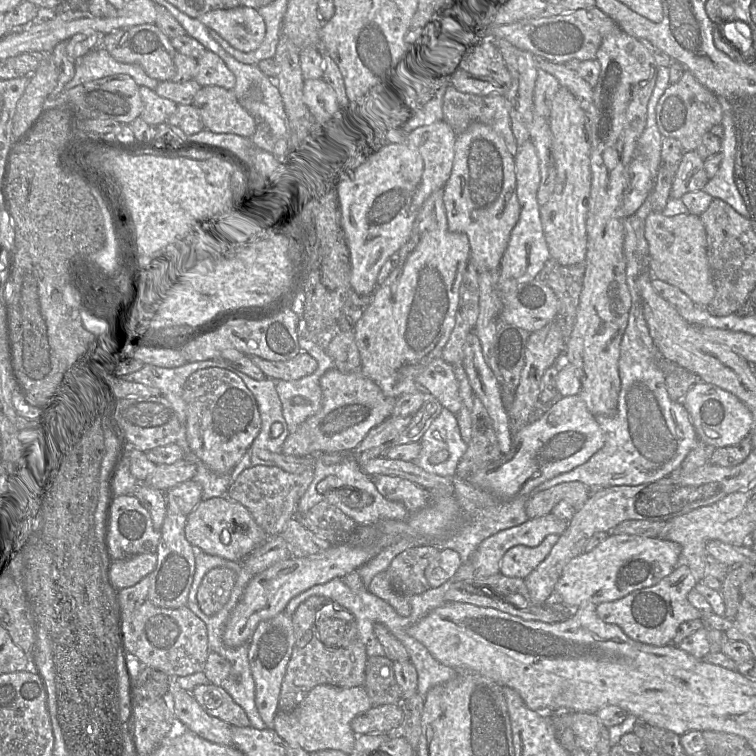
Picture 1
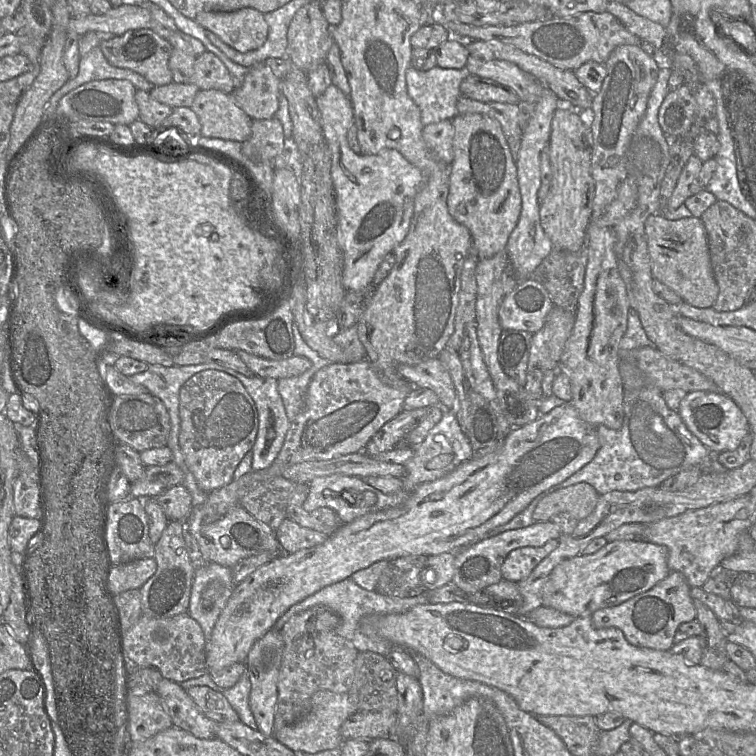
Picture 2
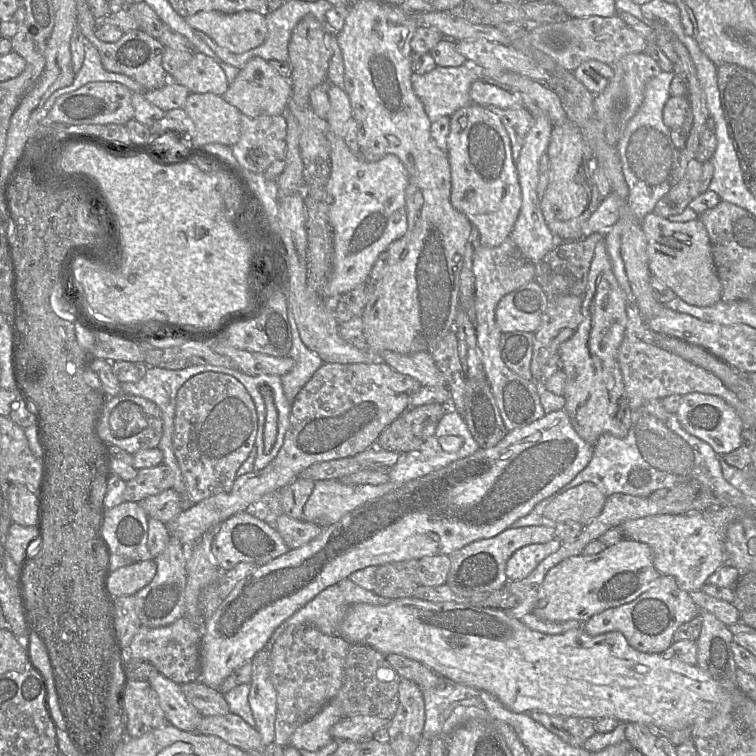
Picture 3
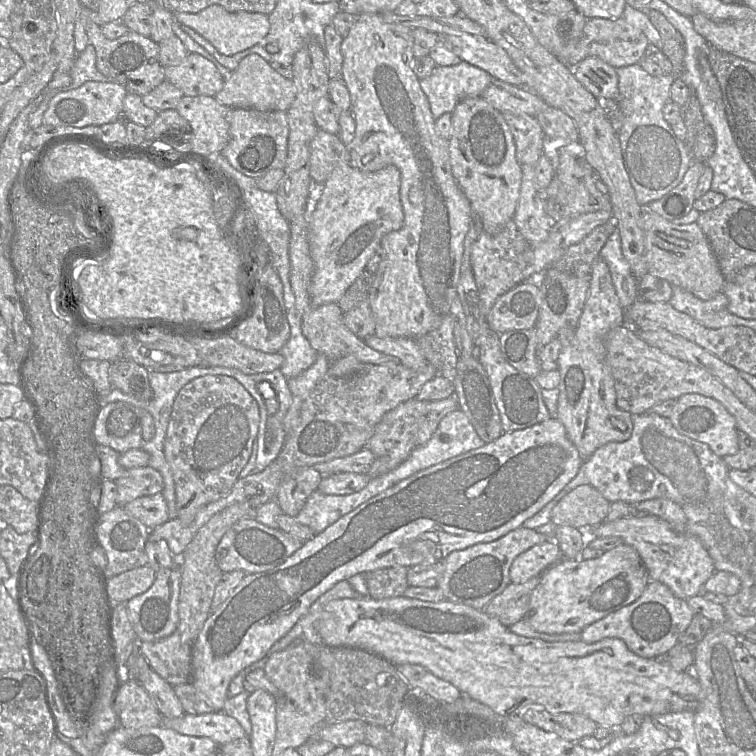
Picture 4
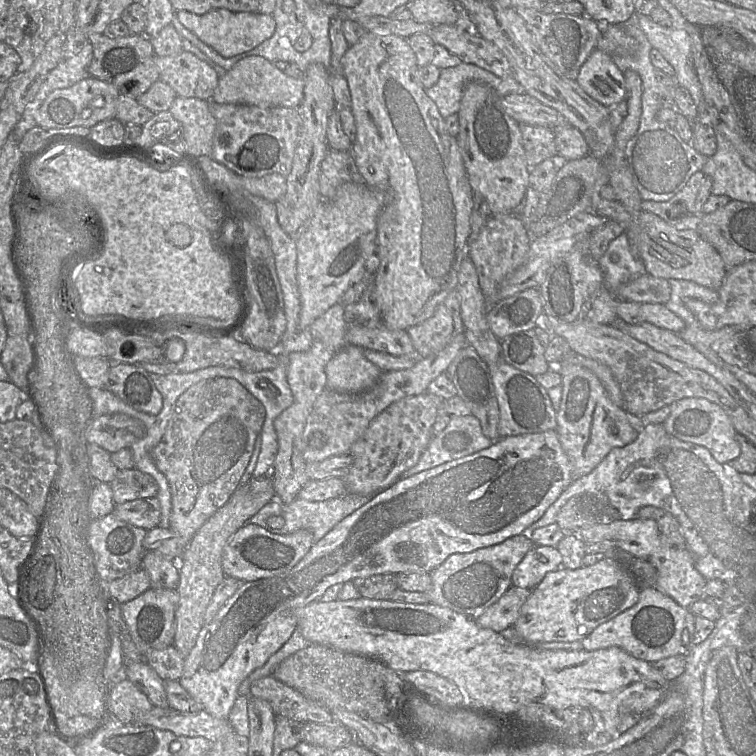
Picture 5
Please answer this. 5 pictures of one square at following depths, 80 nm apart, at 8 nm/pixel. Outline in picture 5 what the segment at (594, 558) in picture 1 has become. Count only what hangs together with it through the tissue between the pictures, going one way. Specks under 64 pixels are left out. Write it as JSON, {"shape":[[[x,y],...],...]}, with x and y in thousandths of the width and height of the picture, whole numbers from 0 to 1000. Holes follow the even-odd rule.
{"shape":[[[802,735],[784,747],[765,753],[742,750],[725,757],[704,779],[679,828],[700,853],[734,848],[770,848],[790,828],[839,802],[844,796],[845,786],[847,779],[835,759],[810,735]]]}

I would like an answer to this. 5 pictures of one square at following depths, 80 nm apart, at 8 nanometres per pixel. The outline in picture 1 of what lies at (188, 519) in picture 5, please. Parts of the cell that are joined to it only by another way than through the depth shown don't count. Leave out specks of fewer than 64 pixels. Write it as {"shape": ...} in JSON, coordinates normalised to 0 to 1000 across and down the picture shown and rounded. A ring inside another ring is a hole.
{"shape":[[[288,485],[261,489],[243,508],[246,579],[255,599],[284,627],[303,627],[345,569],[337,525],[311,493]]]}

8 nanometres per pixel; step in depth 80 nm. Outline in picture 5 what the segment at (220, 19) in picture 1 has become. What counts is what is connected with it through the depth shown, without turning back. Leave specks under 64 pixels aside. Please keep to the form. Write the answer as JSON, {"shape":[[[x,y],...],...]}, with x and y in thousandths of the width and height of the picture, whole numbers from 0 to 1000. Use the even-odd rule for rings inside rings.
{"shape":[[[283,12],[267,20],[234,15],[233,21],[242,34],[299,77],[333,66],[356,52],[365,40],[364,26],[357,19]]]}

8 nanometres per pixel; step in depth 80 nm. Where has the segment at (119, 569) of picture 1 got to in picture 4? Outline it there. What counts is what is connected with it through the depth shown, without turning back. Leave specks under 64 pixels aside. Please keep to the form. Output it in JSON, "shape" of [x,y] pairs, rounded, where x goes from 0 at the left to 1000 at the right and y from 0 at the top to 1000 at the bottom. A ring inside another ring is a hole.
{"shape":[[[196,746],[161,757],[142,767],[140,784],[149,802],[168,798],[173,791],[193,783],[205,769],[206,755]]]}

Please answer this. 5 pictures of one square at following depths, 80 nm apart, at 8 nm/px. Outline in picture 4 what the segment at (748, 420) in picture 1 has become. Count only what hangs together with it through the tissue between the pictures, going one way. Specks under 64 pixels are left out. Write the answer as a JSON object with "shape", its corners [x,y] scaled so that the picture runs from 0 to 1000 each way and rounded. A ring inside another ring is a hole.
{"shape":[[[926,521],[903,522],[896,528],[894,540],[885,554],[898,573],[935,587],[954,606],[978,597],[974,556],[952,532],[943,526]]]}

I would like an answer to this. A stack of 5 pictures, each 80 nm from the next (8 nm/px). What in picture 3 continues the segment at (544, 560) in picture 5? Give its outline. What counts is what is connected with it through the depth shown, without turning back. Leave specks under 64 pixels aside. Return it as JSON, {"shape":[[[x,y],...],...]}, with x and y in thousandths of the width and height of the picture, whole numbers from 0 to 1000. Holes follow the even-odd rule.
{"shape":[[[730,713],[717,720],[700,720],[681,729],[669,745],[672,769],[696,765],[718,739],[734,731],[741,722],[741,714]]]}

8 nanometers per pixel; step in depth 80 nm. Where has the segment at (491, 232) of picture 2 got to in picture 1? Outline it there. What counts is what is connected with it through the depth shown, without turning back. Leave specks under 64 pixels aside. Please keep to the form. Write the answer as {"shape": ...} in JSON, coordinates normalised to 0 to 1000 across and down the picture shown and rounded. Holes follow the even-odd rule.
{"shape":[[[626,161],[611,176],[603,179],[601,213],[595,234],[586,249],[593,304],[615,308],[622,321],[620,345],[632,361],[660,357],[675,310],[684,295],[689,274],[683,254],[681,208],[671,198],[667,184],[648,167]]]}

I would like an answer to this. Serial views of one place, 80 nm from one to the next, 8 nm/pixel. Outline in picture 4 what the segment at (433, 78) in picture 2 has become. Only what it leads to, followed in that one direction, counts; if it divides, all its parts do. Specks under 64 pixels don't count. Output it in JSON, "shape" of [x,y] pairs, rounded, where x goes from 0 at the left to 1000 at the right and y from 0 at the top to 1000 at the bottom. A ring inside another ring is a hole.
{"shape":[[[611,81],[599,87],[577,86],[569,101],[556,106],[556,114],[567,132],[573,155],[579,157],[586,151],[598,149],[614,130],[636,127],[652,104],[646,95]]]}

